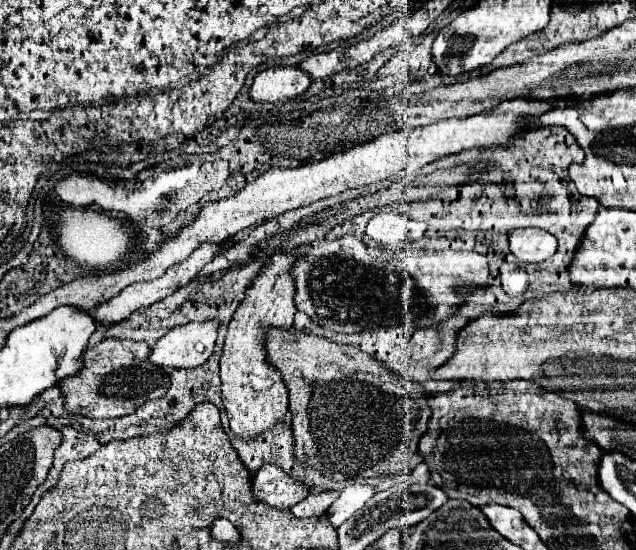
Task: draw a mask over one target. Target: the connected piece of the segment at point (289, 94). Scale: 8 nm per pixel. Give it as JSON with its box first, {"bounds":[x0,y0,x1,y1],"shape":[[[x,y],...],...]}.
{"bounds":[249,67,311,103],"shape":[[[299,67],[265,69],[253,79],[249,97],[255,103],[291,101],[301,97],[309,85],[311,81],[307,79],[307,75],[303,75],[303,71],[299,71]]]}

